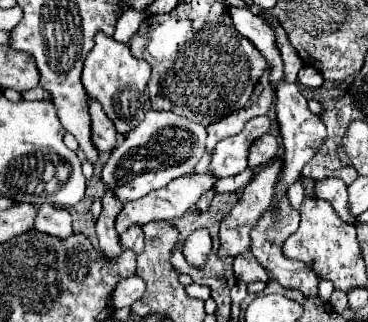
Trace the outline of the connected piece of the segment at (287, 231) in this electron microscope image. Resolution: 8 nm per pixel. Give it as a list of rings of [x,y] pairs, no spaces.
[[[282,199],[278,215],[270,215],[270,211],[266,211],[266,215],[262,215],[262,219],[258,219],[258,223],[254,225],[254,231],[252,231],[252,237],[250,237],[250,251],[254,253],[254,257],[258,259],[258,263],[268,271],[270,279],[276,279],[286,289],[296,287],[306,297],[316,297],[316,293],[318,293],[318,281],[320,281],[318,275],[314,275],[314,271],[310,267],[306,267],[302,261],[288,259],[282,253],[284,241],[292,233],[298,231],[298,225],[300,225],[300,213],[298,213],[298,209],[294,209],[288,199]]]

